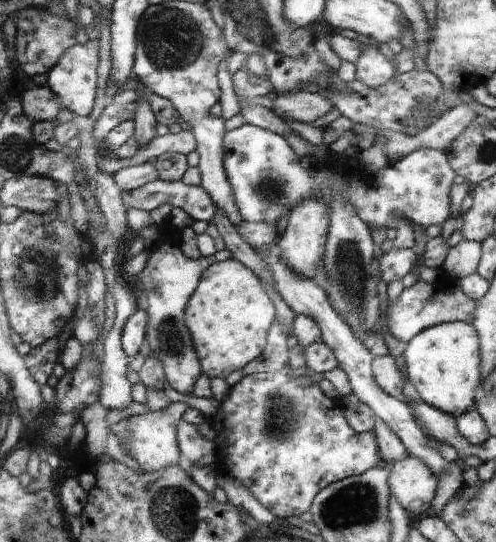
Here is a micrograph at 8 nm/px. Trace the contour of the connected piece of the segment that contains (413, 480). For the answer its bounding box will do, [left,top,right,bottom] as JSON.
[388,455,439,514]

